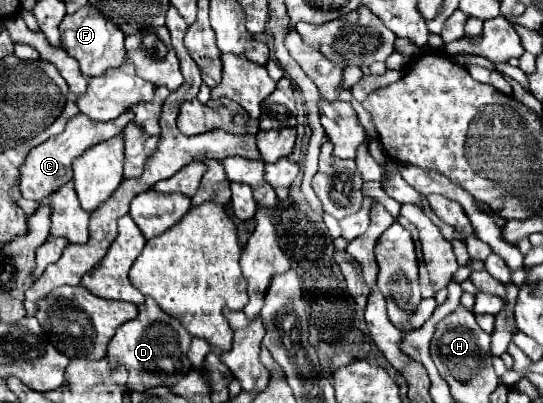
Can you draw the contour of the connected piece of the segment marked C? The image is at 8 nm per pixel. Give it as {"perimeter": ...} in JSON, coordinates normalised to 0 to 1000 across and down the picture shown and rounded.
{"perimeter":[[[230,275],[223,290],[215,290],[208,300],[197,300],[197,305],[168,300],[153,280],[131,290],[123,300],[120,325],[112,335],[87,345],[83,355],[76,355],[64,370],[57,370],[57,380],[50,385],[50,395],[46,395],[42,414],[39,414],[39,479],[42,479],[42,489],[46,494],[61,494],[61,499],[79,499],[79,494],[94,489],[112,459],[131,449],[131,439],[134,439],[131,404],[138,400],[138,390],[145,390],[157,370],[227,330],[234,305],[241,305],[241,300],[245,300],[241,275]]]}

